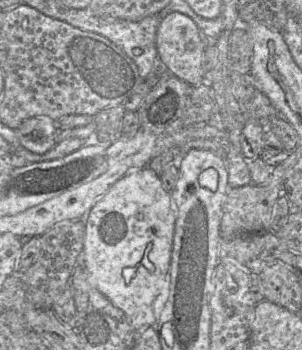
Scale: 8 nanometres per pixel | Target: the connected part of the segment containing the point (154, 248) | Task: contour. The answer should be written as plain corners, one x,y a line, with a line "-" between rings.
148,167
125,174
78,220
84,223
81,256
90,283
125,313
135,330
152,327
158,321
169,296
169,269
175,222
171,195
163,188
158,174

